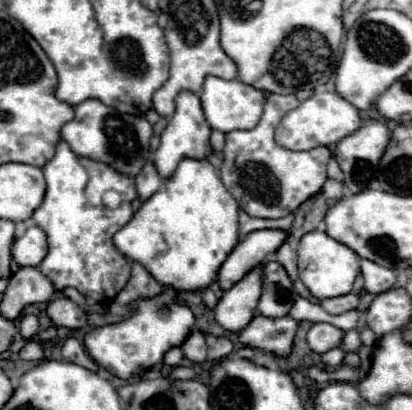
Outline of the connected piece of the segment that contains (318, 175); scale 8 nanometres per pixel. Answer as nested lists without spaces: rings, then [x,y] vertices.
[[[269,94],[265,100],[263,116],[259,124],[251,130],[233,130],[225,134],[221,180],[227,190],[235,196],[241,210],[255,218],[281,218],[293,214],[299,204],[309,196],[317,194],[327,180],[327,162],[331,158],[329,148],[313,148],[311,152],[293,152],[281,148],[273,140],[273,130],[279,120],[293,108],[299,100],[293,94]]]

